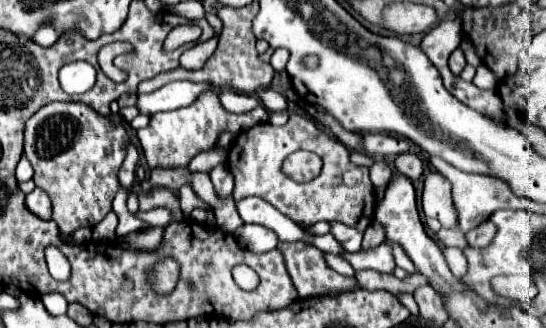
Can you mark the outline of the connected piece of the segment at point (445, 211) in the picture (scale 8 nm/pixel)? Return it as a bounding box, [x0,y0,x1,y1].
[423,172,457,228]

